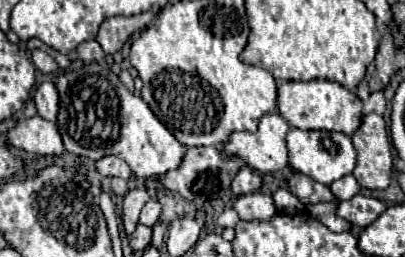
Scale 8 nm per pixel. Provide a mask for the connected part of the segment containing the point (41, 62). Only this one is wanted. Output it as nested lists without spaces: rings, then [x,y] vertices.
[[[35,49],[35,51],[31,53],[31,59],[33,59],[35,67],[37,67],[39,71],[43,71],[43,73],[55,73],[55,71],[59,69],[57,63],[53,61],[53,57],[47,55],[47,53],[41,51],[41,49]]]

